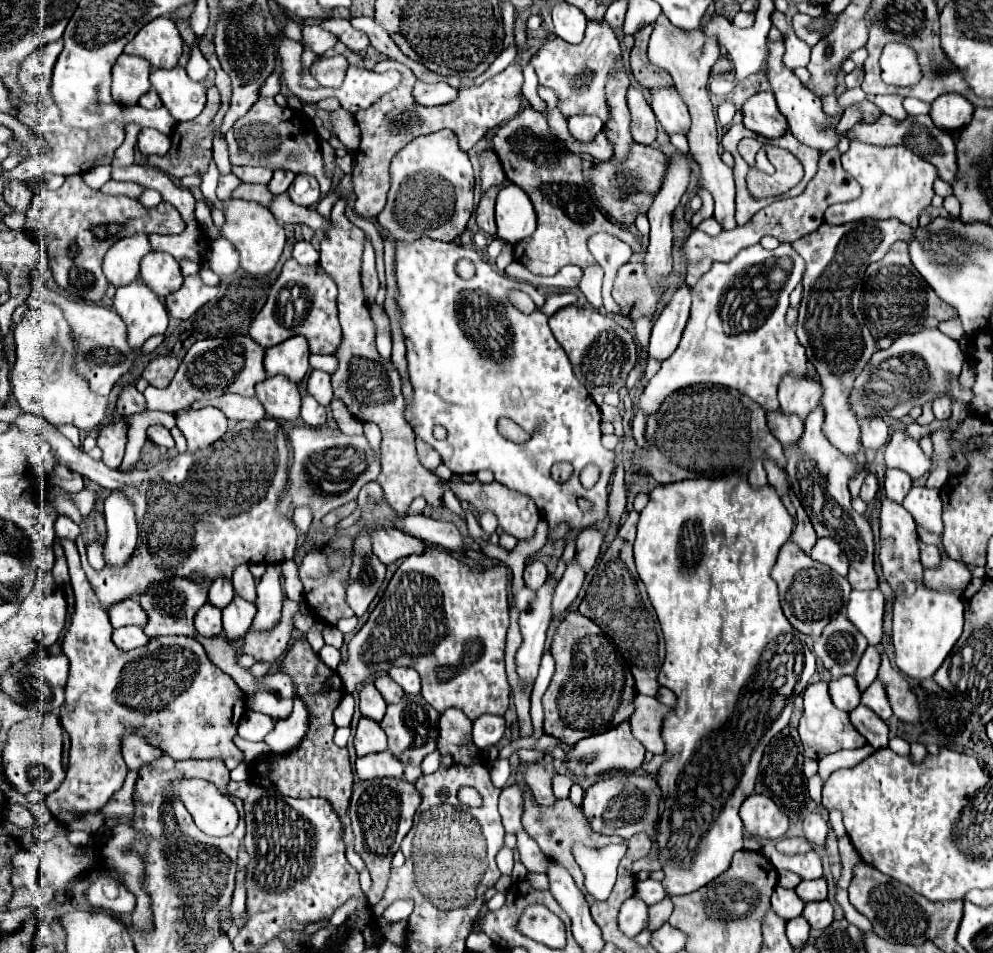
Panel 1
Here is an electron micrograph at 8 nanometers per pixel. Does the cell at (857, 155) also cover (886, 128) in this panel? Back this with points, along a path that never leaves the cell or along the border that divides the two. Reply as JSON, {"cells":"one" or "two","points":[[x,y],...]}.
{"cells":"two","points":[[850,142],[857,140],[861,143],[884,148],[899,145],[908,147],[921,159],[926,159],[937,167],[939,178]]}

